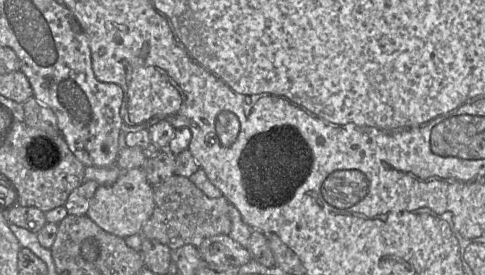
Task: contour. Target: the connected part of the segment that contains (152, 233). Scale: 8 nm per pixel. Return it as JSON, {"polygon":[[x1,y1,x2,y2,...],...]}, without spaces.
{"polygon":[[173,175,165,182,154,185,153,198,154,210,140,234,157,240,171,250,186,244,199,247,205,239,229,235,231,231,229,201,223,195,218,198,206,196,188,177]]}

